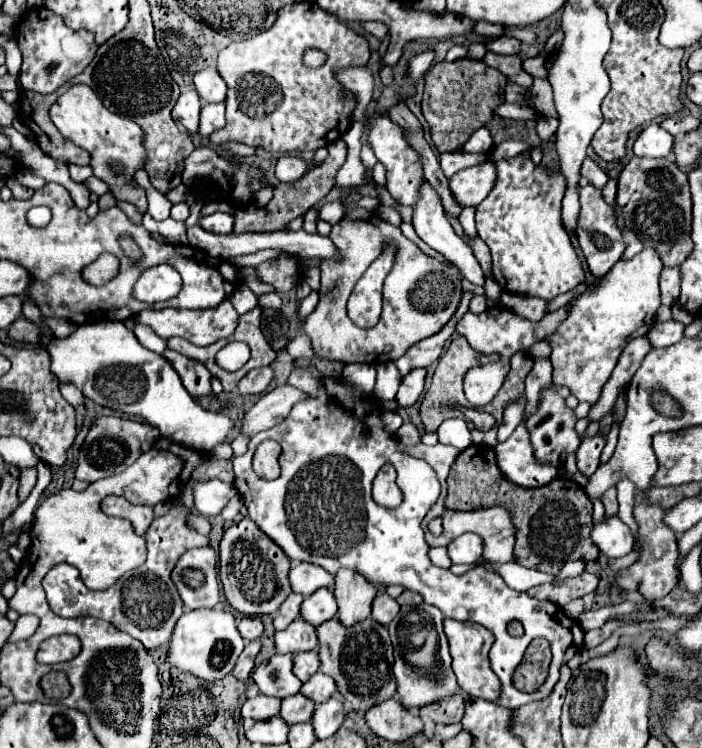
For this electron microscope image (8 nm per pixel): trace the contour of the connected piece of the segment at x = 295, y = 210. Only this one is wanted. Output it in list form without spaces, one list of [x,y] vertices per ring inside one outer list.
[[[328,147],[328,157],[322,165],[314,167],[312,171],[308,171],[300,181],[296,183],[278,183],[274,187],[274,197],[268,203],[266,209],[258,209],[258,207],[238,207],[236,215],[234,215],[234,233],[262,233],[262,231],[280,231],[284,229],[294,217],[304,215],[310,207],[314,207],[318,201],[322,201],[328,191],[334,185],[334,175],[340,169],[340,165],[344,163],[346,153],[342,151],[342,147]]]

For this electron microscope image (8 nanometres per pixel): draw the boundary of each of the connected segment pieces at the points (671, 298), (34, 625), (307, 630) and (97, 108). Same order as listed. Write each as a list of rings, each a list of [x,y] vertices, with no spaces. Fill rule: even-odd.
[[[664,267],[660,273],[660,297],[662,305],[672,307],[680,291],[680,267]]]
[[[20,615],[16,621],[16,629],[10,635],[8,641],[20,641],[20,639],[28,639],[30,635],[34,635],[34,631],[38,629],[38,617],[36,615]]]
[[[296,619],[284,631],[276,631],[274,643],[276,643],[278,653],[312,651],[318,645],[316,629],[310,623],[306,623],[304,619]]]
[[[74,85],[62,97],[58,97],[50,109],[50,117],[52,117],[52,121],[56,121],[56,127],[64,139],[72,141],[74,145],[78,145],[90,153],[90,167],[92,167],[94,177],[98,177],[106,185],[110,185],[110,193],[118,201],[128,201],[128,203],[136,205],[138,211],[144,215],[148,211],[146,189],[142,185],[138,185],[134,179],[134,173],[138,169],[144,169],[146,161],[148,161],[146,147],[144,147],[144,131],[140,131],[140,125],[136,125],[128,117],[108,111],[88,85]],[[110,161],[122,161],[124,173],[120,177],[114,177],[110,173],[110,165],[108,165]]]

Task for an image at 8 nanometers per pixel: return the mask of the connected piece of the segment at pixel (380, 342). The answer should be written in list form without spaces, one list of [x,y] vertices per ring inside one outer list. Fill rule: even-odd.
[[[348,191],[342,199],[346,207],[346,217],[340,219],[330,233],[330,239],[338,247],[342,261],[322,261],[322,287],[320,301],[312,315],[306,319],[306,333],[312,339],[312,347],[318,355],[330,361],[342,363],[384,363],[394,361],[406,353],[414,343],[438,333],[454,315],[462,287],[458,281],[456,267],[450,269],[440,261],[424,255],[412,241],[408,241],[402,231],[386,221],[382,221],[376,211],[366,211],[358,205],[362,195],[358,191]],[[386,245],[396,245],[398,253],[392,271],[384,283],[384,307],[378,325],[372,329],[356,327],[346,313],[348,297],[364,275],[368,265],[384,251]]]

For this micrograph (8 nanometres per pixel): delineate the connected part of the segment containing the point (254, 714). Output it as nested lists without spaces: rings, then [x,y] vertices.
[[[258,695],[254,699],[246,699],[246,703],[242,705],[242,717],[244,719],[270,719],[274,715],[278,715],[280,711],[280,699],[276,697],[266,697],[266,695]]]

